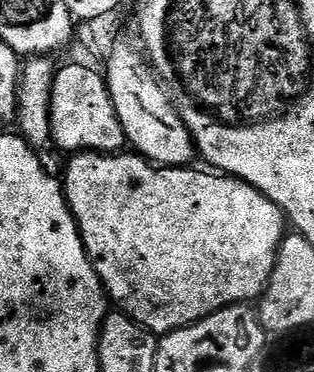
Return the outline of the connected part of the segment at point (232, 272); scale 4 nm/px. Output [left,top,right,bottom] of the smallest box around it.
[65,152,289,336]

